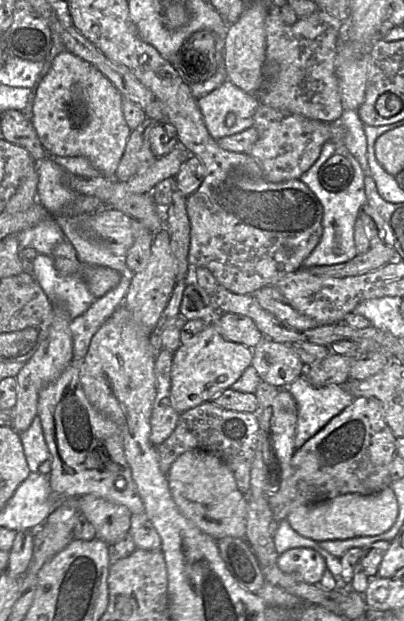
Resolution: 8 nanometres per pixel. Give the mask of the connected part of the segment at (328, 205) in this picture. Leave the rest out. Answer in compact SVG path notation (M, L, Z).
M327 141L321 149L320 155L315 163L304 172L300 180L308 186L308 188L316 195L323 206L322 227L323 232L321 239L311 254L304 260L302 268L310 268L313 266L332 266L346 263L357 256L354 241L354 225L358 219L361 209L366 204L364 173L360 163L355 157L345 150L345 156L350 161L353 168L354 176L349 186L339 192L331 192L326 190L320 183L318 171L323 163L336 153L336 145L332 141Z

